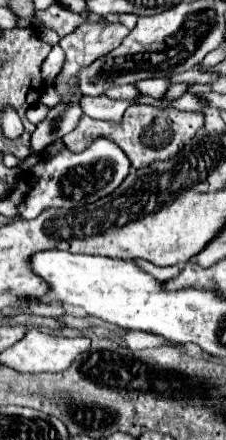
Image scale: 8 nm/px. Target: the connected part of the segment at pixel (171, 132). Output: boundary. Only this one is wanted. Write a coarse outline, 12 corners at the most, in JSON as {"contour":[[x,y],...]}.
{"contour":[[127,107],[121,123],[83,117],[63,137],[79,153],[117,143],[133,169],[177,155],[203,113]]}

